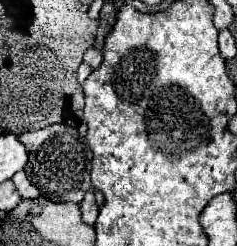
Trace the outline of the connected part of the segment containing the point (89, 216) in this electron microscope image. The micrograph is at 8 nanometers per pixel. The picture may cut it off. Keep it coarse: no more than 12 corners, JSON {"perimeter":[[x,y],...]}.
{"perimeter":[[88,192],[80,204],[82,220],[94,224],[98,206],[94,192]]}

